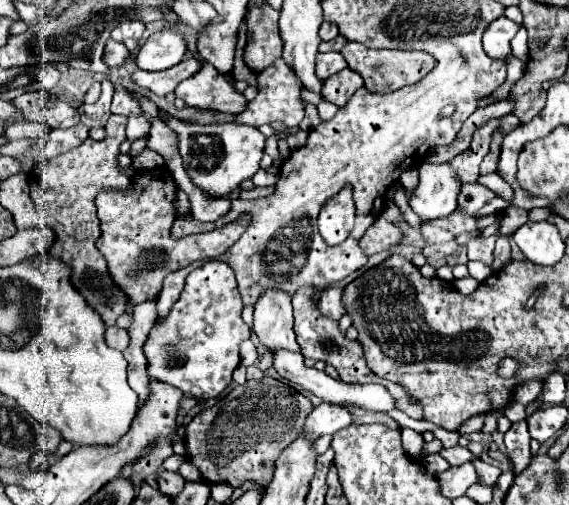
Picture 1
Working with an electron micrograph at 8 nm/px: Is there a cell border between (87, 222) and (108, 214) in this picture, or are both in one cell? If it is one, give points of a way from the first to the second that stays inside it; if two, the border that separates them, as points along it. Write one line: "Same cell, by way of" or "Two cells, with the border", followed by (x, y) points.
Two cells, with the border (98, 248), (96, 243), (101, 235), (101, 231), (100, 222), (97, 218), (97, 196), (101, 192), (106, 191), (123, 191)

